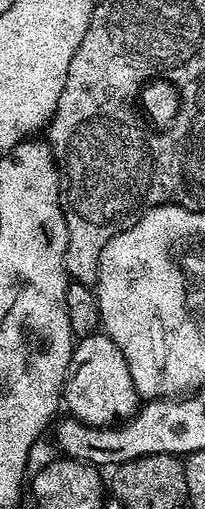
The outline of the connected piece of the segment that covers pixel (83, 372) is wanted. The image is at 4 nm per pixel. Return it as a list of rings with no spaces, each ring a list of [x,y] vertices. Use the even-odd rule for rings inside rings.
[[[103,332],[88,334],[72,348],[68,376],[64,379],[63,405],[67,413],[87,426],[114,426],[128,421],[138,409],[138,395],[134,380],[130,380],[130,368],[126,368],[126,356]]]

